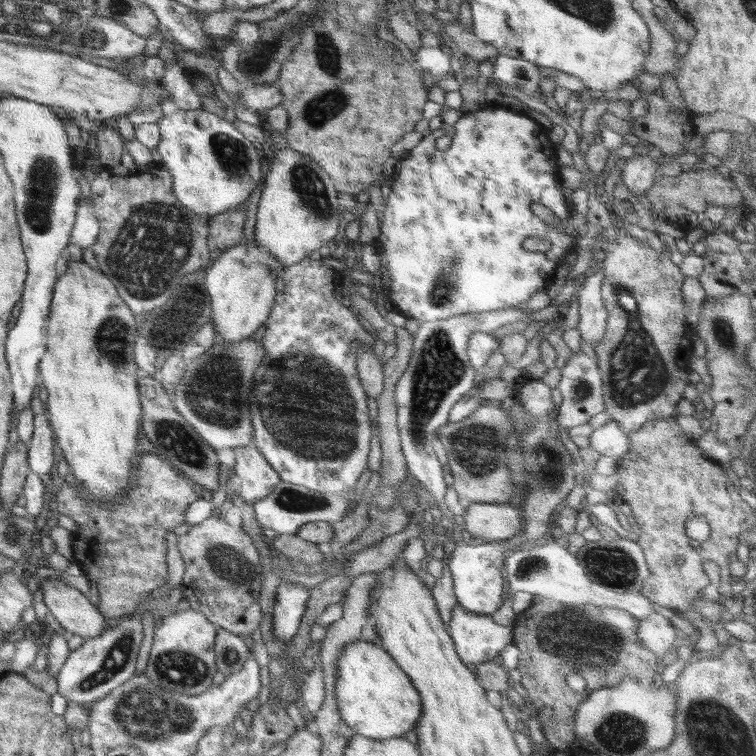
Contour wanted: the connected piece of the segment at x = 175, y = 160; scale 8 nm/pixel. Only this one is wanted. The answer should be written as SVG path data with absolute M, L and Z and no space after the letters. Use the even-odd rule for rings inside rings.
M202 108L194 110L178 109L171 116L162 117L156 126L161 132L160 142L156 150L161 162L172 176L172 188L178 202L183 204L193 214L198 216L216 216L228 210L242 206L250 194L265 182L262 177L262 162L252 142L248 141L234 123L224 119L224 116L208 112Z

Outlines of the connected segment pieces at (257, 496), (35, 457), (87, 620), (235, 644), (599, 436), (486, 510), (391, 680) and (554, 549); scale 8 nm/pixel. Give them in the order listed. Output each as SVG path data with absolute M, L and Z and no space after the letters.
M254 442L248 446L234 448L235 465L231 475L236 480L238 494L251 507L254 502L266 498L281 480Z
M38 397L31 400L34 411L34 429L29 447L29 467L31 472L46 474L52 472L54 467L54 444L55 437L49 421L47 420L45 404Z
M44 578L39 588L43 590L46 607L67 635L78 634L84 639L96 638L108 630L108 624L113 624L83 593L58 578Z
M217 627L215 639L213 647L216 670L226 677L238 672L248 658L249 643L245 641L245 637Z
M610 420L601 428L593 430L590 436L590 447L602 456L620 458L626 456L628 452L629 436L615 421Z
M477 503L464 512L465 528L485 541L500 541L522 532L522 509L510 504Z
M370 641L346 644L338 658L336 699L342 720L357 734L376 740L404 737L422 716L422 699L410 677L384 650Z
M544 539L539 543L516 549L509 553L504 561L506 568L506 587L515 592L527 592L532 596L546 597L567 605L588 605L598 607L622 608L636 618L648 618L662 609L642 594L604 594L602 588L590 582L587 573L581 568L578 559L558 542Z

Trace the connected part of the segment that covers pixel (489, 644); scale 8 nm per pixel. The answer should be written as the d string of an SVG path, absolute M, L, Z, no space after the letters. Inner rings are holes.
M460 604L452 610L448 632L464 663L484 663L496 658L513 640L513 626L502 626L489 615L466 612Z

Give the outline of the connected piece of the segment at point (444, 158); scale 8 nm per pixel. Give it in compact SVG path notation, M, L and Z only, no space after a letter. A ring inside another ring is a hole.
M487 107L468 115L462 115L459 120L450 126L450 130L439 128L433 130L428 136L423 137L408 154L406 159L400 160L396 166L393 185L390 187L391 196L385 201L386 208L383 210L384 221L381 223L381 233L375 243L379 246L380 266L384 266L390 276L390 295L394 312L408 319L418 321L434 322L459 316L462 314L478 313L492 310L504 309L513 306L522 306L536 292L547 291L547 288L554 280L554 274L560 260L568 252L575 249L575 239L566 235L562 224L566 223L574 214L569 212L564 201L564 195L560 191L560 181L558 181L558 170L556 160L556 144L553 143L548 134L548 127L541 125L538 121L526 115L516 114L508 109ZM450 135L452 137L450 147L445 151L440 151L436 147L436 139L440 136ZM533 202L540 202L554 212L554 216L559 218L558 224L552 226L545 224L538 216L532 214L531 206ZM532 236L544 236L551 242L551 248L546 252L528 251L522 248L522 242Z

